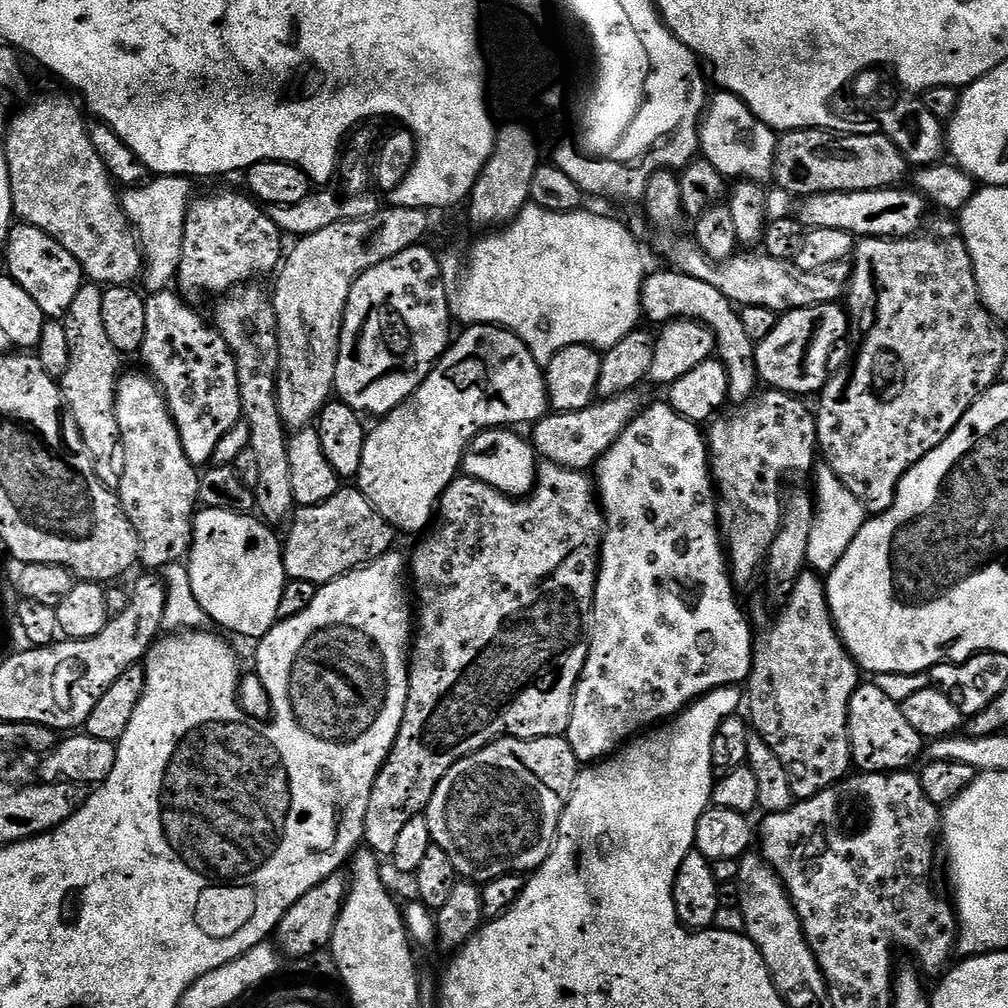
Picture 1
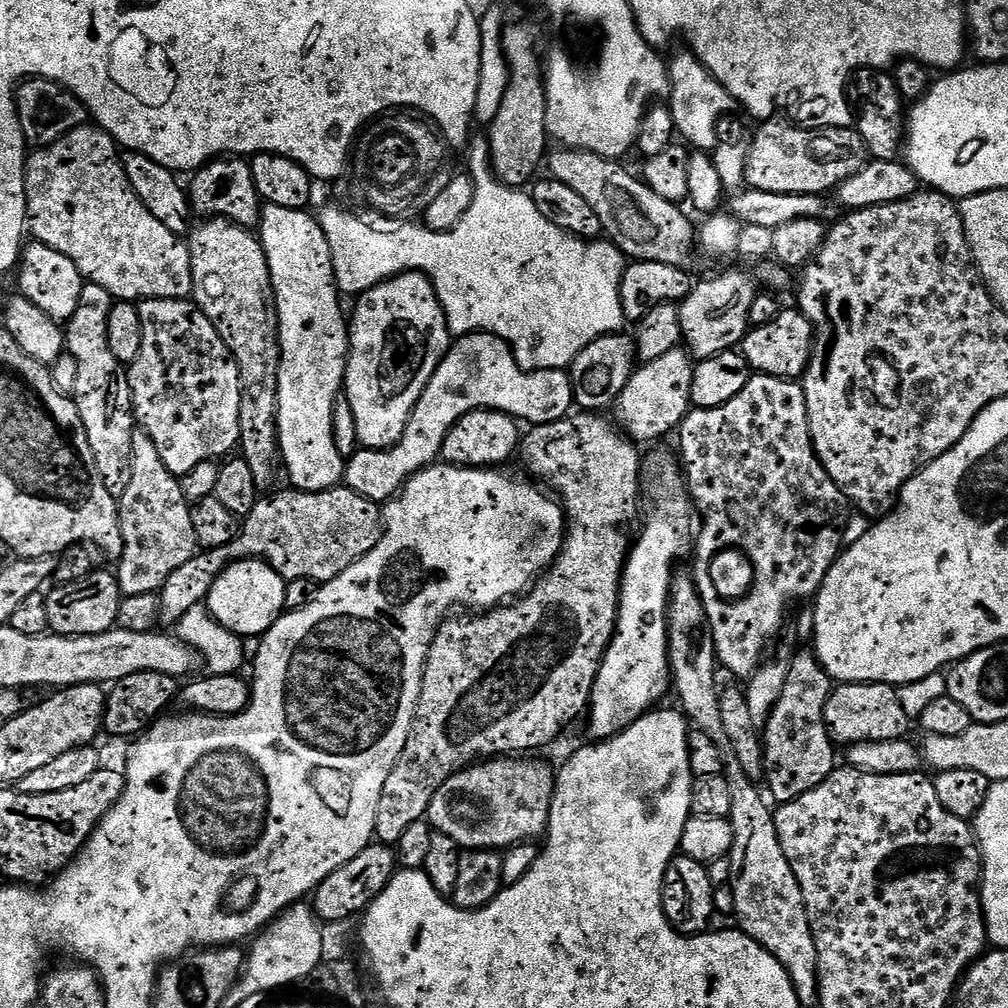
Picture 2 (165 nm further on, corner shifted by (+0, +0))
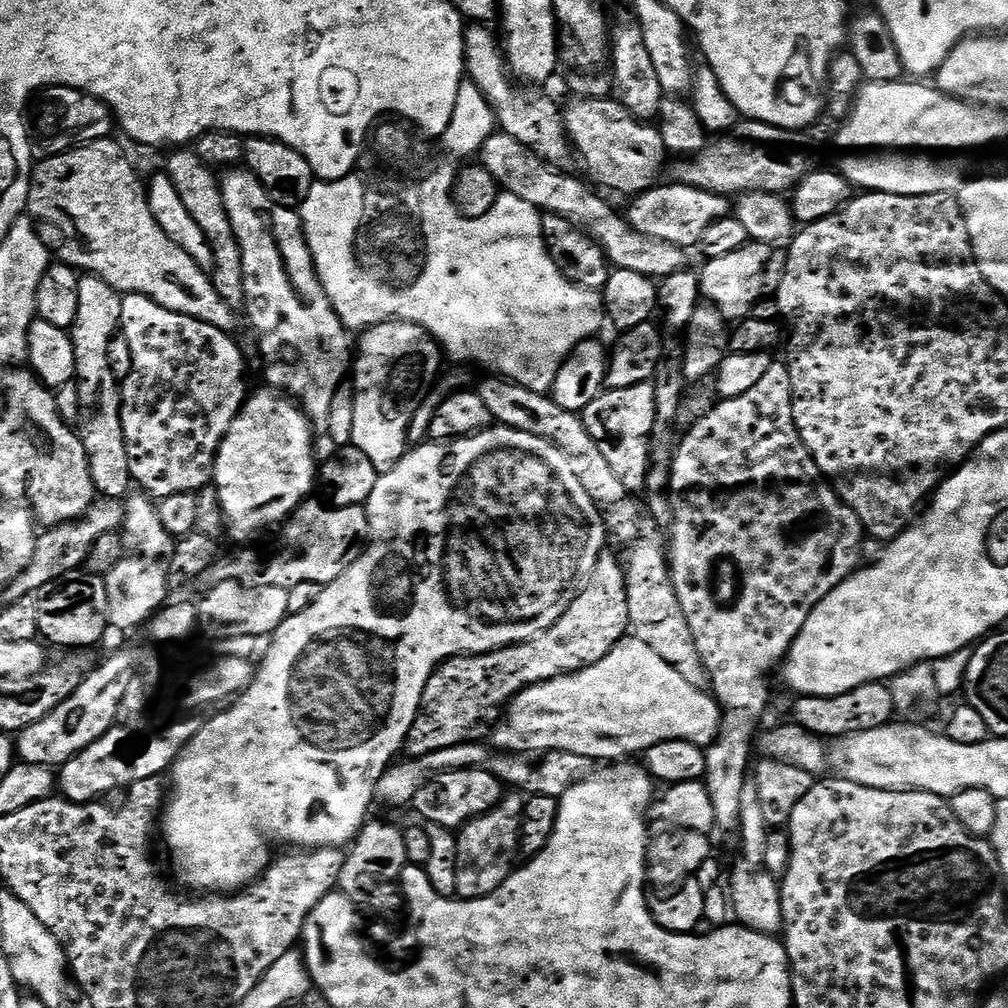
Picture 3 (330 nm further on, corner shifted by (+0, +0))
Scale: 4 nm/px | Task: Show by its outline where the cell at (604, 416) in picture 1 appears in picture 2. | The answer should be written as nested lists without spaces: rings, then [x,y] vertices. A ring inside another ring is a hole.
[[[683,347],[654,358],[654,362],[640,364],[633,372],[626,390],[617,398],[614,405],[614,420],[625,436],[637,445],[645,446],[651,440],[660,440],[679,429],[688,417],[692,402],[692,383],[694,382],[694,360]]]

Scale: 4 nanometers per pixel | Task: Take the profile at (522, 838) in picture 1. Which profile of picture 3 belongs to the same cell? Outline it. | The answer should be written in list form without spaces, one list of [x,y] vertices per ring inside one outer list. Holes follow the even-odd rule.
[[[485,768],[450,769],[433,775],[430,781],[416,792],[411,807],[416,808],[417,814],[424,819],[421,821],[459,830],[474,818],[495,808],[501,799],[500,779],[494,774],[490,774]]]

